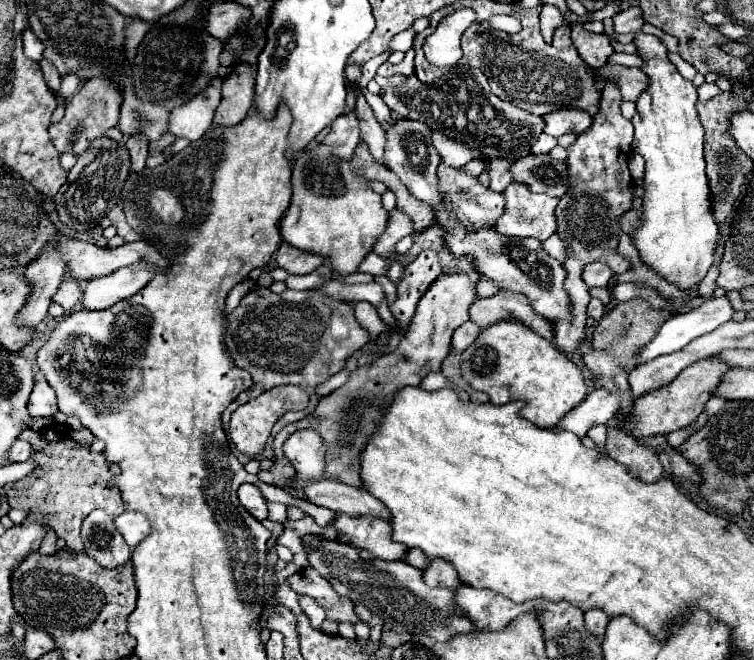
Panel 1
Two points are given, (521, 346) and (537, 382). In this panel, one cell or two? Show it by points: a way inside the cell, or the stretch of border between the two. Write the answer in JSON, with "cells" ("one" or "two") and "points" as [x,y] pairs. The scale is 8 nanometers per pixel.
{"cells":"one","points":[[528,376]]}

